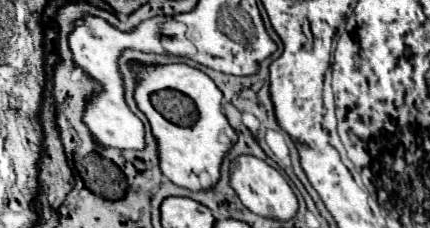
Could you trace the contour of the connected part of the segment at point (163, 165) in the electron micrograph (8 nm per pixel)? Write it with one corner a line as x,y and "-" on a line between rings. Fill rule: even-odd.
130,61
130,69
136,79
134,99
138,109
146,115
152,127
152,135
158,143
158,159
160,159
160,171
176,185
186,187
190,191
204,191
212,189
220,177
220,163
224,153
232,147
236,141
234,129
228,125
226,115
222,111
222,93
214,85
214,81
202,73
200,69
182,65
182,63
170,63
170,65
144,65
-
156,87
176,87
176,91
184,91
184,95
192,97
196,103
198,119
192,127
176,127
174,123
168,123
162,115
156,115
152,111
152,105
148,103
148,91
156,91

